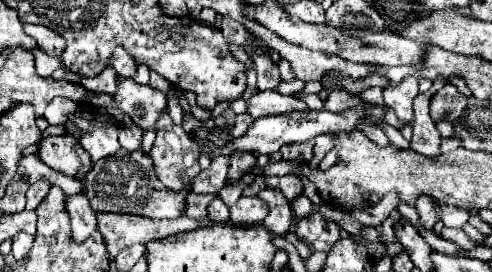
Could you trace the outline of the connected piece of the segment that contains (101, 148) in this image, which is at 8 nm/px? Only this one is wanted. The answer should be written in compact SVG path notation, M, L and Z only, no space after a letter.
M97 121L97 125L91 131L87 131L79 139L79 143L91 155L93 161L99 161L99 159L105 159L109 155L115 155L121 149L117 137L119 137L119 131L115 127L111 127L111 129L105 131L105 129L101 129L101 125Z

